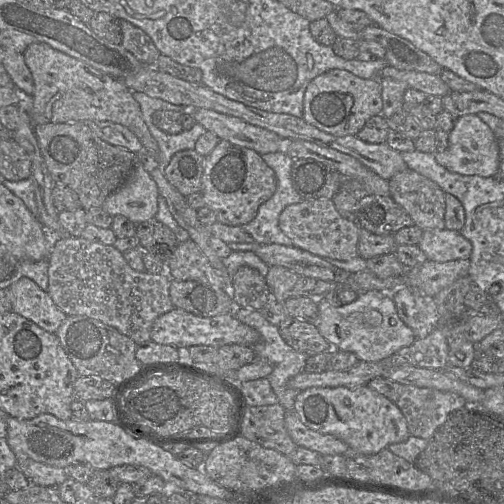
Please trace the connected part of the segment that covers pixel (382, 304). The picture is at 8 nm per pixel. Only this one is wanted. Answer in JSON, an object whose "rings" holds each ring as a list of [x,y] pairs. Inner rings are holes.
{"rings":[[[367,291],[350,304],[336,307],[324,298],[318,301],[317,328],[333,350],[354,353],[359,361],[377,362],[411,346],[416,337],[398,317],[390,293]]]}

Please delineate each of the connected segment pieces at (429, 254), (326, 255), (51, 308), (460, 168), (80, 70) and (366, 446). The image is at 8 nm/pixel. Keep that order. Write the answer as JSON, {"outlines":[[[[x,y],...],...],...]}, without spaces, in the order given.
{"outlines":[[[[446,228],[424,230],[418,246],[428,260],[440,263],[470,259],[473,249],[461,232]]],[[[303,199],[297,204],[287,206],[279,216],[279,227],[291,239],[292,245],[325,260],[348,261],[358,256],[359,225],[352,217],[342,216],[329,199]]],[[[22,277],[9,288],[12,294],[12,312],[32,321],[49,333],[56,333],[67,315],[33,280]]],[[[468,114],[456,120],[449,133],[449,146],[445,151],[435,153],[436,161],[448,171],[484,178],[496,176],[500,170],[500,151],[496,136],[490,127],[477,115]]],[[[35,42],[23,52],[24,61],[32,73],[34,92],[31,101],[33,125],[78,121],[111,121],[131,130],[159,164],[160,149],[143,120],[139,103],[123,82],[92,66],[52,48]]],[[[368,385],[355,389],[308,388],[296,395],[293,411],[308,428],[342,440],[354,456],[377,454],[389,445],[405,442],[412,436],[408,431],[406,418],[396,403]]]]}

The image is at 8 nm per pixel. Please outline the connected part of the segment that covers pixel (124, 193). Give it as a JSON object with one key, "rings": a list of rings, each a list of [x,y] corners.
{"rings":[[[137,162],[126,183],[109,195],[101,207],[113,217],[121,215],[139,224],[156,216],[159,196],[156,182]]]}

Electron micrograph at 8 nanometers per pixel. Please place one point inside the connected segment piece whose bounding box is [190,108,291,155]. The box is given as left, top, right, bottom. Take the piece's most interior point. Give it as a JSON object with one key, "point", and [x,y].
{"point":[233,129]}

